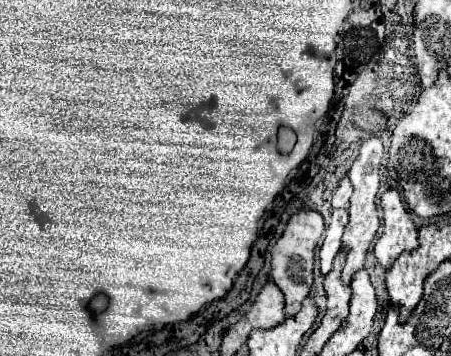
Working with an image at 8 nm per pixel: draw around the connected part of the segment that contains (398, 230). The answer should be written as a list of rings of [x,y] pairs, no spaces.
[[[386,190],[380,198],[380,206],[384,214],[384,230],[374,246],[374,256],[388,270],[402,252],[418,248],[418,230],[402,204],[398,190]]]

